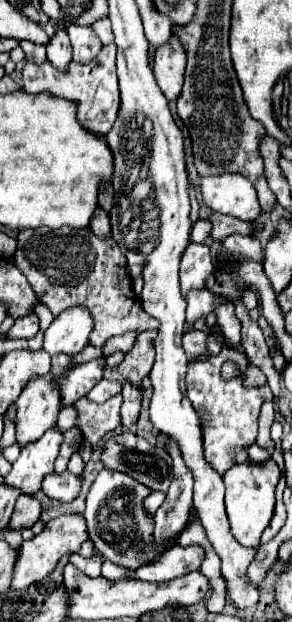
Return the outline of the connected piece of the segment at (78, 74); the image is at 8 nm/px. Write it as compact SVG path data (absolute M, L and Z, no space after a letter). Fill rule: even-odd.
M114 43L102 47L98 57L92 59L90 63L84 63L84 65L82 63L70 63L68 73L56 71L48 61L44 65L26 63L22 79L24 79L24 91L26 93L50 93L54 97L76 101L78 103L78 107L76 107L78 121L82 123L84 129L92 131L94 135L106 137L106 131L110 131L110 127L114 123L114 115L118 111L118 99L120 99L120 95L118 95L118 79L116 79L116 47L114 47ZM94 97L106 97L106 111L98 113L98 117L94 121L86 121L84 115L90 109Z

